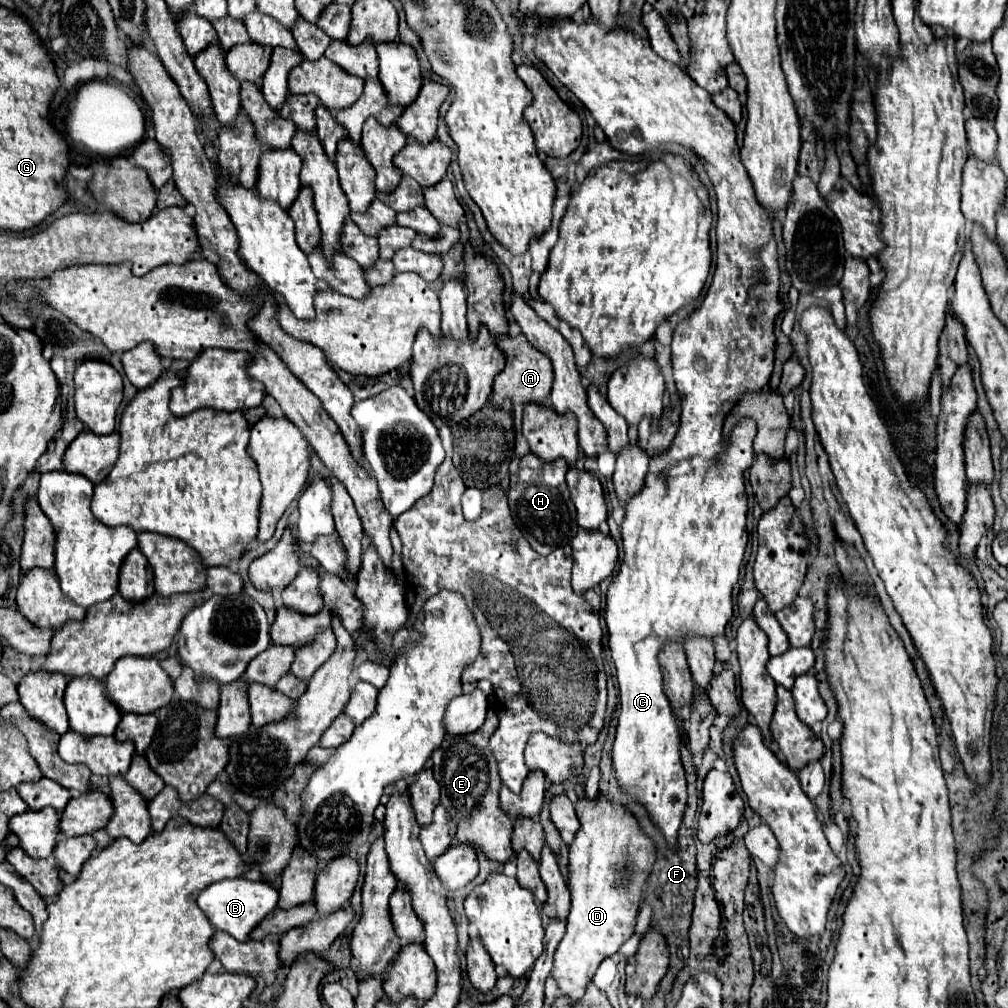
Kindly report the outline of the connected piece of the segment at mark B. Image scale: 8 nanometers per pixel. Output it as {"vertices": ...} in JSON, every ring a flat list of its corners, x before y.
{"vertices":[[233,877,233,879,221,879,209,887,205,887,199,897,197,905,207,915,211,925,215,929,227,931,235,939,247,941,253,927,257,927,275,907,277,907,279,891,263,881,249,881,245,877]]}

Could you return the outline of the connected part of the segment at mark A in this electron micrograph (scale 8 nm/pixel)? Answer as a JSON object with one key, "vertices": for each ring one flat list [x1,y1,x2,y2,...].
{"vertices":[[519,335,519,337,507,337,497,341,501,353,505,355,505,369,499,373,499,377,493,383,493,407,501,407,505,399,511,399,511,405,527,405,527,403,537,403,537,405,547,405,549,391,553,387,553,367,547,355,537,351,535,347,529,345,529,341]]}

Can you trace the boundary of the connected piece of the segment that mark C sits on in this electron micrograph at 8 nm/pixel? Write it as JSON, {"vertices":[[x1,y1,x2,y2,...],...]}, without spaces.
{"vertices":[[591,17,589,21,581,21,575,23,573,19,561,19,555,21,551,27,541,27,537,19,527,21,523,33,527,35,535,35,537,37,537,49,535,55,557,75,557,79,591,111,593,119,597,121,597,125,605,131,607,141,611,143,611,147,615,147,621,153,627,155,641,155,647,151,653,151,655,147,661,145,669,145,669,143,677,143,685,149,689,149,693,155,697,155,713,183,715,189,715,199,717,199,717,269,711,281,711,287,707,289,707,295,703,299,703,305,691,315,687,317,683,323,677,325,675,333,673,333,673,341,671,341,671,349,673,349,673,377,677,383,677,391,681,397,681,425,679,431,675,435,675,443,671,445,671,451,667,455,657,455,655,459,651,459,649,463,649,473,647,473,647,489,641,491,641,495,635,495,635,499,627,501,625,507,625,521,623,521,623,563,619,573,613,577,613,583,607,589,607,605,605,605,605,623,609,629,609,647,611,647,611,657,615,661,617,667,617,683,619,683,619,699,621,699,621,713,619,713,619,723,617,723,617,735,615,735,615,743,613,743,613,769,615,769,615,777,617,783,621,787,621,791,635,799,637,803,641,803,645,807,645,811,649,813,653,825,661,831,661,835,665,837,665,843,671,851,677,851,677,831,681,827,683,815,685,815,685,807,687,807,687,781,685,781,685,771,681,765,681,757,679,757,679,749,681,749,681,735,669,705,669,699,663,691,663,667,659,663,659,649,665,641,677,641,681,645,685,645,685,641,689,637,705,637,705,639,715,639,719,635,725,633,725,625,729,623,729,619,733,617,733,587,739,581,739,569,743,563,743,553,747,547,747,525,745,525,745,513,747,513,747,497,745,497,745,485,743,485,743,473,747,467,753,465,755,461,755,453,753,453,753,437,755,437,755,423,749,419,743,419,735,425,733,435,731,435,731,445,723,445,723,421,725,415,741,401,743,395,747,393,757,393,763,391,769,383,769,377,773,373,773,353,775,353,775,333,773,333,773,323,775,317,785,309,783,301,779,299,779,265,777,265,777,245,773,239,773,231,771,231,771,219,767,215,767,211,757,203,755,199,755,191,751,185,751,179,739,159,739,147,735,141,735,125,731,123,731,119,727,119,727,115,723,115,723,111,719,111,713,103,711,97,707,95,707,91,703,91,695,81,691,81,691,77,679,67,679,65,671,65,665,59,661,59,659,55,655,55,655,51,651,51,649,39,647,39,647,31,643,25,635,25,635,27,615,27,611,31,605,31,603,27,597,25,597,21]]}

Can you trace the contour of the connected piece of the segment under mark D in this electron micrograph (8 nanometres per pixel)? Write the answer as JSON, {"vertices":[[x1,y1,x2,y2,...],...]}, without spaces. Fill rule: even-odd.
{"vertices":[[595,797,593,803,581,799,575,809,581,827,569,845,571,911,567,933,555,951,551,969,561,995,571,1001,581,999,601,961,633,935,643,885,655,861,653,841,641,833,637,819,623,807,613,807,607,799]]}

